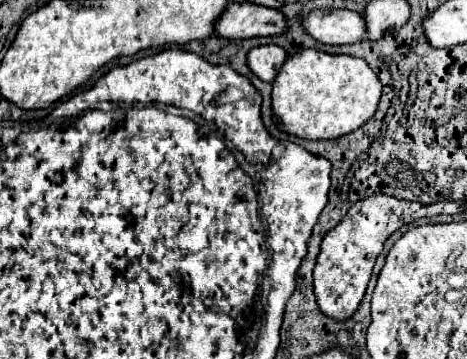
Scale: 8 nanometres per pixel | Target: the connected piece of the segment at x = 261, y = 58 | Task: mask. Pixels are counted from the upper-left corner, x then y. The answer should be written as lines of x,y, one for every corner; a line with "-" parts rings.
260,45
250,49
250,53
246,55
246,63
254,75
270,83
284,65
286,57
286,51
278,45

